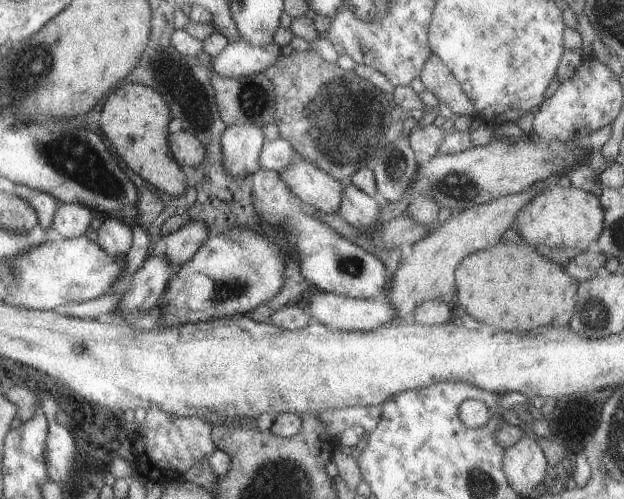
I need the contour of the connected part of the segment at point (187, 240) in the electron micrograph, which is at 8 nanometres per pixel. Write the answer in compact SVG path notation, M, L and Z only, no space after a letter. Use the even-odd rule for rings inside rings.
M190 221L176 232L165 236L165 257L172 265L172 272L186 264L208 237L206 225L202 221Z

